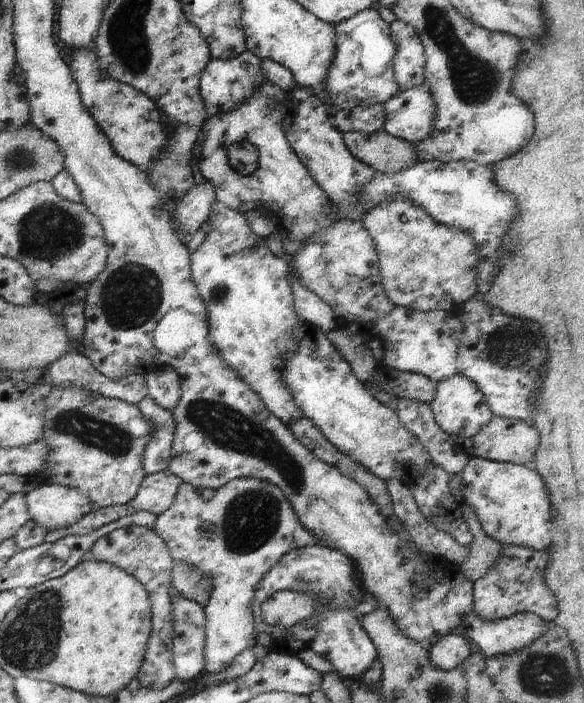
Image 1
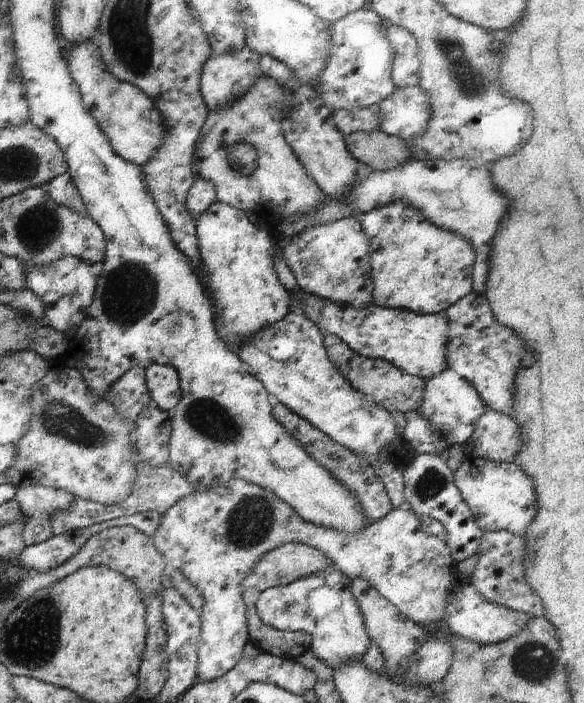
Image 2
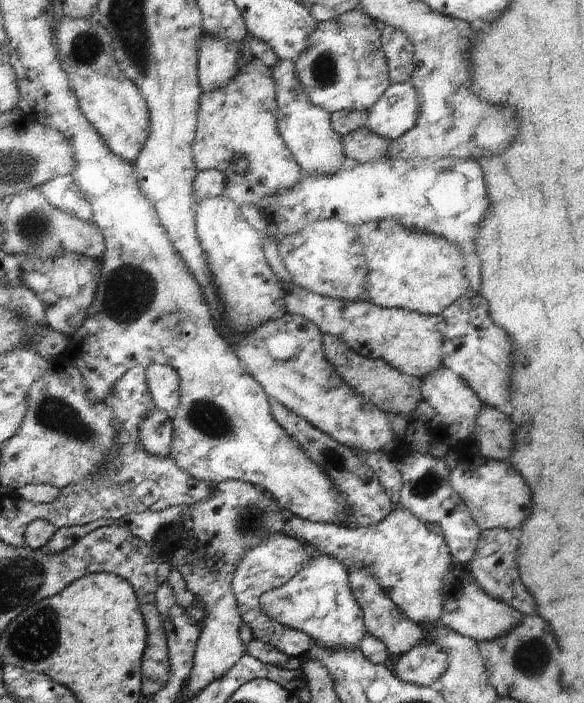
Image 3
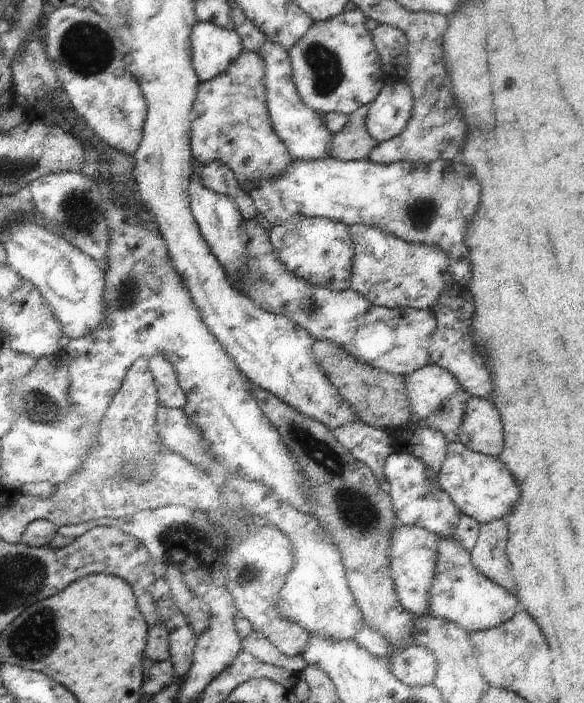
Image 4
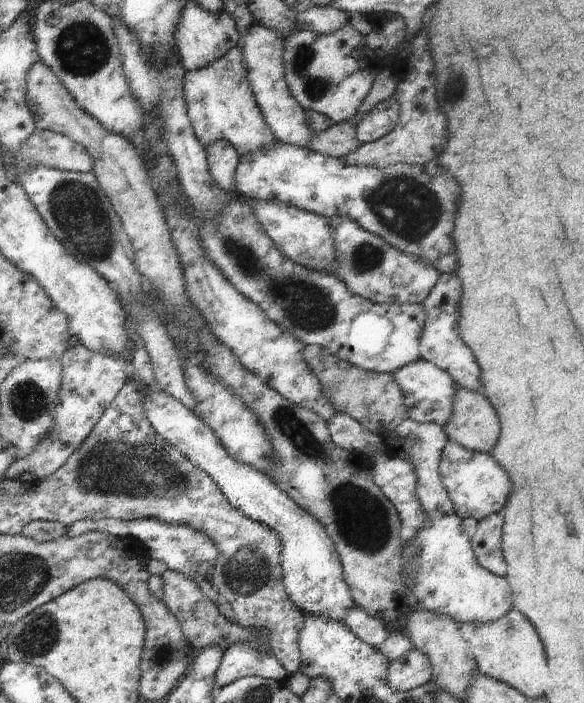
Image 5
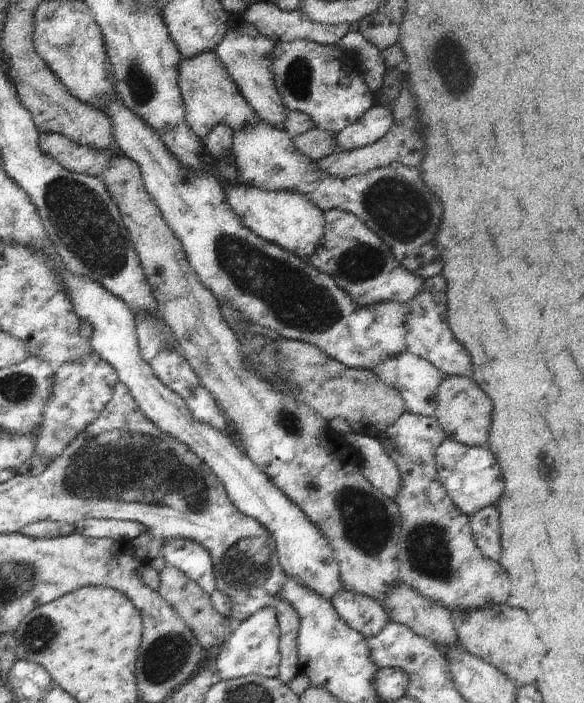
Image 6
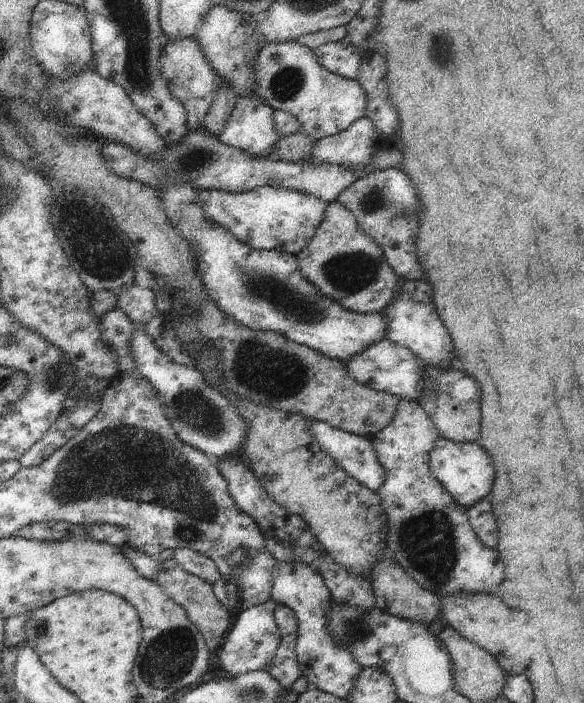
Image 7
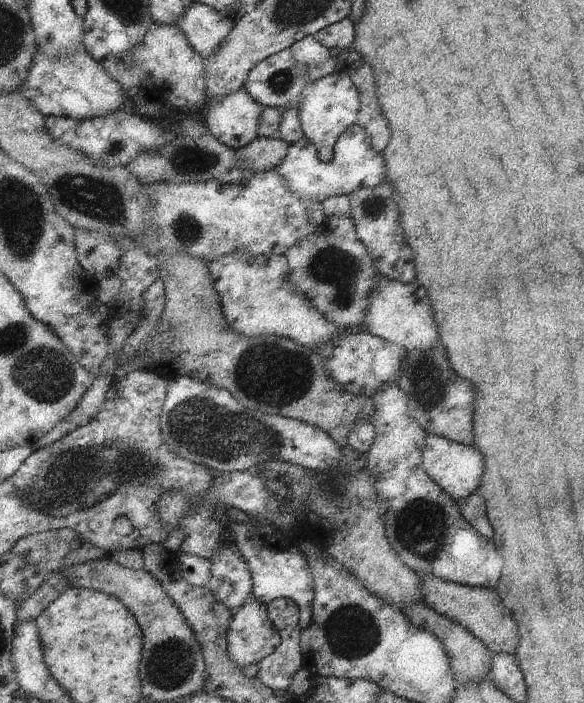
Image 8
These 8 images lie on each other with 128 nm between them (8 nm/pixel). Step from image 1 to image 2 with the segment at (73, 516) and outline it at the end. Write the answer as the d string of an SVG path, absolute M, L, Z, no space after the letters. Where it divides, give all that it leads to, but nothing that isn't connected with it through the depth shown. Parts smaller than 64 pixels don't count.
M30 485L19 489L15 499L23 514L43 515L53 510L67 510L74 500L74 495L64 489Z

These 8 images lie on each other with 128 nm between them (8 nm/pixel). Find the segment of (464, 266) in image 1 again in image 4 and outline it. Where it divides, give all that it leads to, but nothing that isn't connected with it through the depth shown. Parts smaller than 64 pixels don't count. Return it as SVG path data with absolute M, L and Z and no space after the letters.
M350 225L350 236L355 242L353 289L380 307L411 307L435 312L443 288L451 282L445 254L433 248L435 244L411 244L371 225Z

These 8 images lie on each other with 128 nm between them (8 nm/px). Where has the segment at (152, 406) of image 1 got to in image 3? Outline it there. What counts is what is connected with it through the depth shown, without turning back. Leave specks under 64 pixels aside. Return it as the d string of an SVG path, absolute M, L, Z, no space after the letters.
M157 408L143 420L139 433L147 453L163 457L171 455L171 446L175 444L173 417Z

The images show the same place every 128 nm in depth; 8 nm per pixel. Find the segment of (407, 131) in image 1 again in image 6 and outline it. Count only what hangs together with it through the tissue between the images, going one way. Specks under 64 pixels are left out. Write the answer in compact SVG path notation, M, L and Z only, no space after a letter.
M375 105L362 119L338 134L341 151L359 150L379 142L391 130L394 112L383 105Z

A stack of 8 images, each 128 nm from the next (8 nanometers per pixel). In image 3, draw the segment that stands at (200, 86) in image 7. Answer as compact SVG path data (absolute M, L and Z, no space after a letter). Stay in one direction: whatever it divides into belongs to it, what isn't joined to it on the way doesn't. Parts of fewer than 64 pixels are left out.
M254 58L235 80L227 87L203 94L199 108L198 136L194 142L194 158L201 172L221 172L227 186L223 195L239 207L257 206L261 208L266 200L281 200L295 194L295 188L303 182L302 166L298 164L291 150L279 133L279 104L277 84L272 68L265 66L259 58Z

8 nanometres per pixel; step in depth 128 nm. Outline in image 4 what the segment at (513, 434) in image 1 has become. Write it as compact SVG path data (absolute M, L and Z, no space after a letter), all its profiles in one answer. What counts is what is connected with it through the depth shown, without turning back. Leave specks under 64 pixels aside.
M477 397L467 400L458 442L496 459L501 454L501 420L487 400Z

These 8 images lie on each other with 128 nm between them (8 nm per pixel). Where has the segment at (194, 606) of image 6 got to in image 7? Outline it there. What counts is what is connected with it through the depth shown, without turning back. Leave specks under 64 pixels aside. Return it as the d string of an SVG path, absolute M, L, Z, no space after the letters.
M167 559L160 563L159 574L157 574L157 584L163 587L167 596L171 597L179 606L186 609L187 616L190 617L199 630L206 637L206 643L210 652L217 652L225 643L226 636L229 634L234 623L234 614L229 612L218 596L215 596L214 585L209 584L203 578L199 578L182 567L176 560Z

